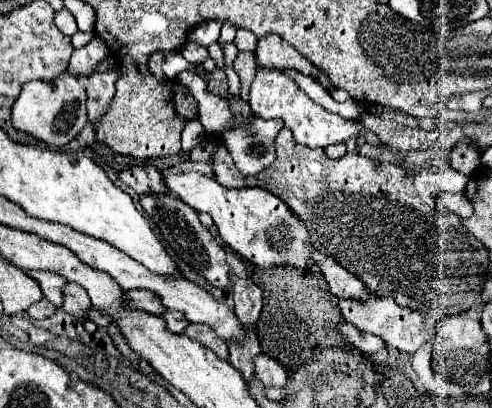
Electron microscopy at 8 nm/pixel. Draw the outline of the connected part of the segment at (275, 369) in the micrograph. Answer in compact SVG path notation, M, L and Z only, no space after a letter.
M259 354L257 358L253 358L255 364L255 378L263 384L263 386L273 386L273 388L283 388L283 384L287 382L289 372L285 368L281 368L281 364L277 364L273 358Z

